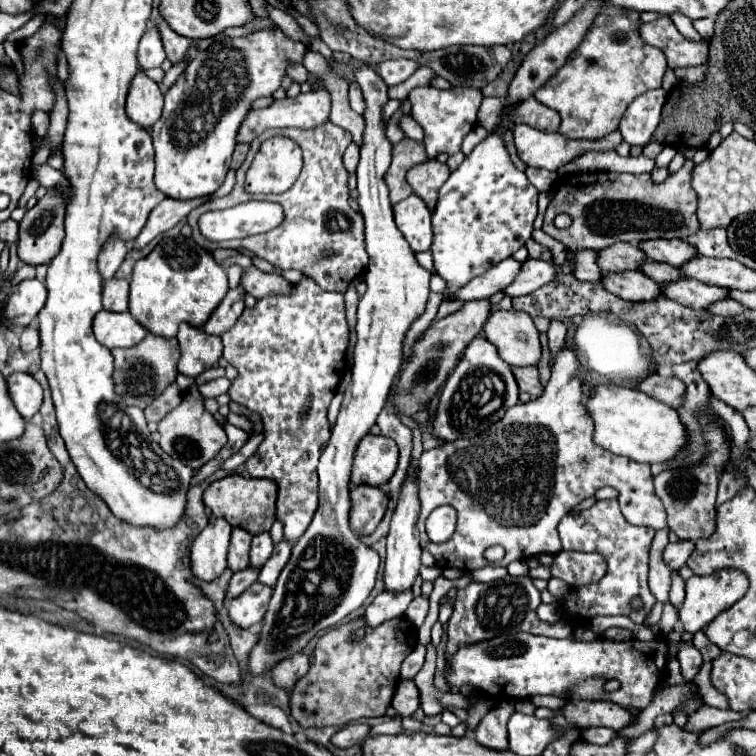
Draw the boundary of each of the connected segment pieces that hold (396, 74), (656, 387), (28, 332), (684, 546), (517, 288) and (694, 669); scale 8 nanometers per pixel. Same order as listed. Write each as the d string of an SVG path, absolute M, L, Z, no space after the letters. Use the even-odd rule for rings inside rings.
M400 58L400 60L388 60L388 62L378 64L376 72L382 76L382 80L388 86L396 86L396 84L404 82L406 78L410 78L418 68L420 68L420 64L406 60L406 58Z
M652 374L646 380L642 380L638 384L638 390L642 390L644 394L648 394L676 410L678 410L678 406L684 404L684 394L686 394L684 382L680 382L678 378L662 378L658 374Z
M32 322L30 326L26 326L20 334L20 350L24 352L32 352L40 346L40 336L38 336L38 326L36 322Z
M678 540L678 542L668 544L668 546L664 548L662 560L666 562L666 566L668 566L672 572L676 572L676 570L680 570L680 568L686 564L688 556L692 554L692 550L694 550L694 544L692 544L692 542L688 542L688 540Z
M528 258L522 264L520 274L512 282L512 286L508 286L504 290L504 294L508 294L508 296L526 296L526 294L542 288L544 284L552 282L552 278L556 278L558 272L560 272L560 268L554 262Z
M680 642L678 644L678 656L676 658L680 660L682 676L686 680L692 680L700 672L700 668L702 668L702 654L692 644Z

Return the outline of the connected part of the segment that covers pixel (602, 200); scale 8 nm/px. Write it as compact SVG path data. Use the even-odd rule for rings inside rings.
M686 160L686 164L676 172L670 174L662 184L654 184L650 180L650 174L616 174L616 172L586 172L586 174L572 174L566 176L564 180L558 180L554 190L554 198L546 210L544 216L544 226L542 230L562 242L570 252L578 250L604 250L616 242L630 242L638 244L642 240L654 240L654 238L682 238L694 234L700 224L696 218L698 202L696 202L696 192L692 190L692 170L694 164L692 160ZM558 214L568 214L572 218L572 224L568 228L556 228L554 218Z

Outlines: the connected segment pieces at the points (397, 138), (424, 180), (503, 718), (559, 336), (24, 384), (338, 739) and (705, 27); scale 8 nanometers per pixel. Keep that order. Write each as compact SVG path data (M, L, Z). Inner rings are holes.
M401 111L396 112L388 121L386 128L386 137L394 145L400 142L404 137L404 132L399 127L399 120L403 113Z
M426 160L410 168L406 178L414 194L424 200L428 210L434 210L438 200L438 190L448 180L448 176L450 176L450 170L446 164L440 164L438 160Z
M502 700L496 708L492 708L482 722L476 726L476 740L488 748L506 748L508 746L508 732L506 724L508 718L514 714L514 704Z
M552 320L548 328L548 342L550 342L550 354L558 352L566 338L566 326L560 320Z
M12 374L8 380L10 396L18 408L18 412L30 420L42 406L42 386L28 374Z
M348 724L342 730L338 730L332 736L332 744L336 744L338 748L350 748L356 744L362 744L362 740L370 734L370 726L368 724Z
M702 18L702 20L694 20L694 28L698 30L698 34L704 40L712 38L712 30L714 30L714 20L712 18Z

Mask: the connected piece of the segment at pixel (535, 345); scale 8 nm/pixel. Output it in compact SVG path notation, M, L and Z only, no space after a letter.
M492 312L484 326L484 334L498 348L498 354L504 362L520 368L538 366L542 348L538 330L526 312Z

